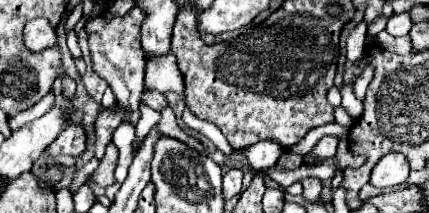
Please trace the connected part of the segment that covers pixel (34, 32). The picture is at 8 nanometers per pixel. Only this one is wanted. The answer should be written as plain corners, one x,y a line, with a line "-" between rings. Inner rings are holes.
34,18
24,26
24,44
30,52
42,52
56,44
56,28
44,18

